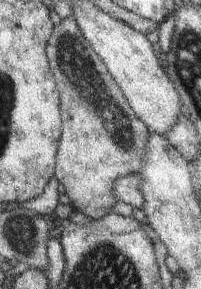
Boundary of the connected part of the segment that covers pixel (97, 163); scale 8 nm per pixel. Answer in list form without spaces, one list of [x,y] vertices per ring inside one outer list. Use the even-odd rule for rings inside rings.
[[[73,16],[56,26],[47,46],[47,56],[51,56],[51,70],[59,80],[63,104],[63,136],[54,177],[73,200],[74,209],[99,220],[110,214],[119,202],[113,194],[115,180],[143,168],[150,130],[137,116],[123,88],[87,41]]]

